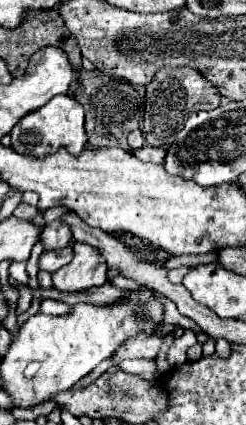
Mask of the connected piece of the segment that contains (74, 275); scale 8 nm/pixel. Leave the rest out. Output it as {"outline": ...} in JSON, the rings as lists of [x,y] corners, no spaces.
{"outline":[[[74,242],[74,260],[52,274],[54,288],[62,292],[76,292],[86,290],[92,286],[106,284],[106,262],[102,260],[102,254],[90,246]]]}

